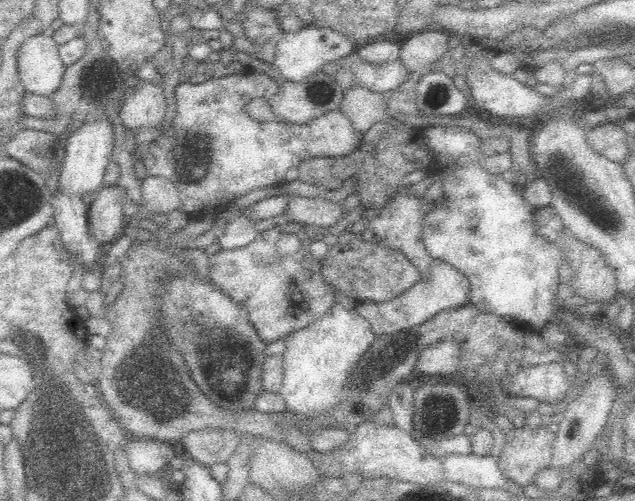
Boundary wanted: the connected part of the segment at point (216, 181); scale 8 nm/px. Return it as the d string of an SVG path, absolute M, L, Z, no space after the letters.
M235 72L230 75L222 76L222 78L210 78L207 82L203 84L190 84L188 79L185 77L177 84L175 88L175 108L176 108L176 117L174 118L171 126L163 126L162 135L157 138L154 142L151 142L149 146L152 146L146 154L142 154L138 160L143 162L143 166L146 168L146 174L150 176L163 176L168 179L170 182L176 184L177 189L179 190L179 198L182 204L180 204L180 211L185 212L187 215L192 214L192 212L204 212L214 210L215 206L224 205L256 188L274 188L278 185L286 183L285 177L287 172L293 168L297 167L300 162L305 161L306 159L312 157L341 157L348 156L357 153L358 146L360 145L361 140L358 139L358 134L354 131L350 120L342 113L341 109L333 110L332 112L308 122L308 124L286 124L286 122L252 122L252 118L248 118L248 113L244 111L244 106L254 100L254 98L267 98L271 99L277 93L279 89L279 80L278 78L271 79L267 75L261 75L258 72L252 72L252 74L244 74L243 72Z

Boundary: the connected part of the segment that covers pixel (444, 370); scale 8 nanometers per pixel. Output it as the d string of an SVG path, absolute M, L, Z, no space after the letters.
M444 338L436 341L422 352L416 364L416 370L430 373L430 376L432 374L448 376L456 372L461 352L454 339Z

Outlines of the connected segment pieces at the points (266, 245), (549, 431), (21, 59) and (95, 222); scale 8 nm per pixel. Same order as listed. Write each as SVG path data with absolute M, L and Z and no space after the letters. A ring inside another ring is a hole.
M288 221L285 225L275 225L268 230L263 230L258 233L258 236L249 242L242 248L234 249L222 249L213 255L208 256L208 276L209 281L214 287L218 287L223 290L223 293L228 295L228 298L232 298L234 302L244 305L248 311L250 322L254 325L260 338L267 344L275 342L278 339L283 339L285 336L303 329L311 322L318 320L322 317L322 312L326 312L326 308L330 306L330 300L328 304L316 312L312 311L312 294L310 290L330 290L330 285L324 282L322 275L320 275L320 261L310 252L309 246L311 238L306 235L304 231L304 225L294 221ZM282 236L290 236L290 248L296 248L296 251L291 254L285 254L284 256L278 252L278 240ZM294 290L298 290L298 296L300 300L294 298Z
M539 424L535 428L510 426L503 430L506 446L498 458L501 473L517 485L533 485L538 472L549 470L554 427Z
M49 28L24 40L17 55L20 81L26 93L51 96L63 82L66 66L59 55L59 46Z
M102 186L87 213L88 232L98 244L116 240L125 231L127 195L121 186Z

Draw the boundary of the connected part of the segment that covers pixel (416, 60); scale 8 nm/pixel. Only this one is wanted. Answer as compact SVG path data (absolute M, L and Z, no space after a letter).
M431 28L413 33L400 40L400 61L409 74L416 73L447 55L446 42L450 34Z

